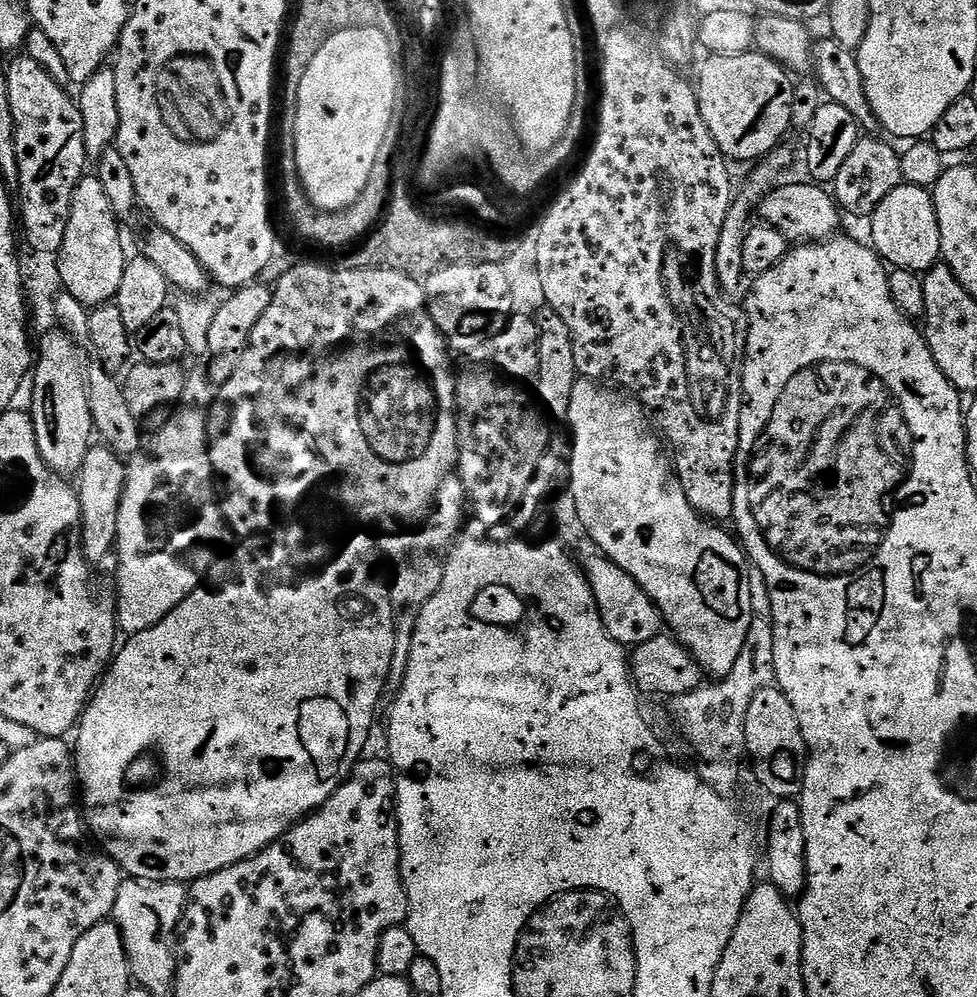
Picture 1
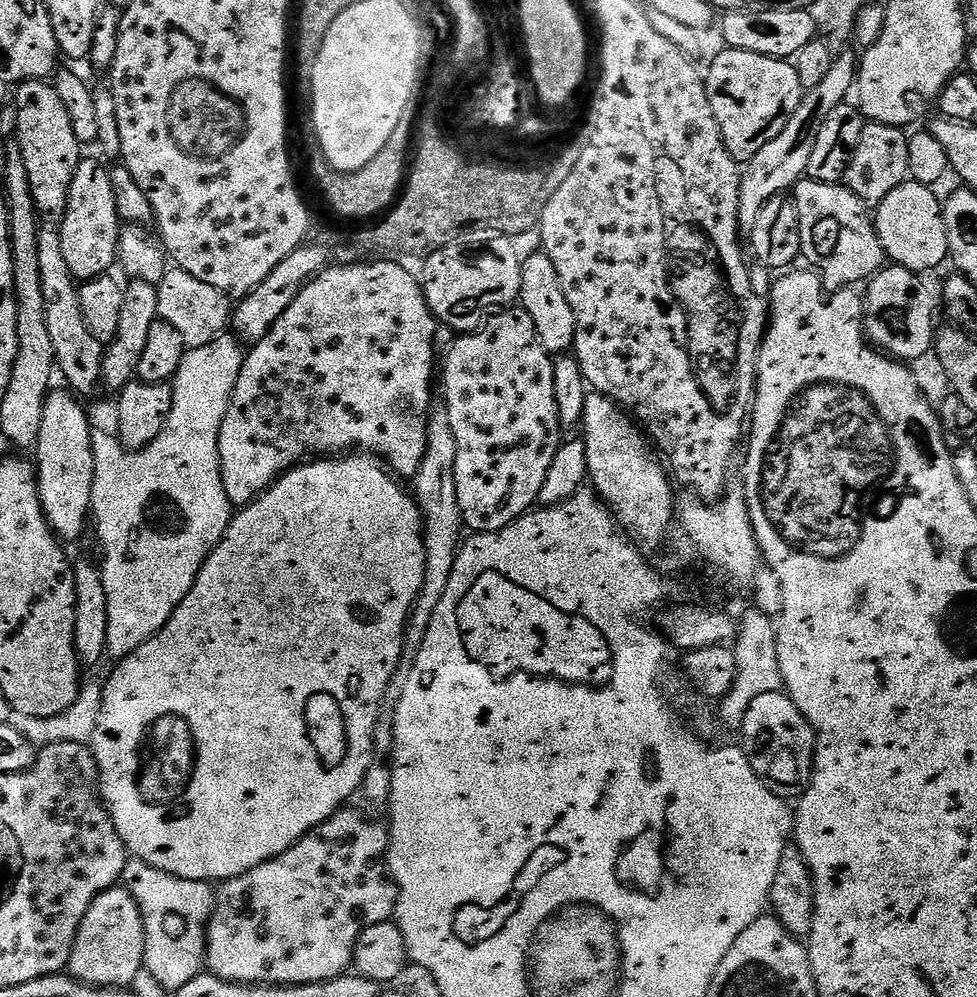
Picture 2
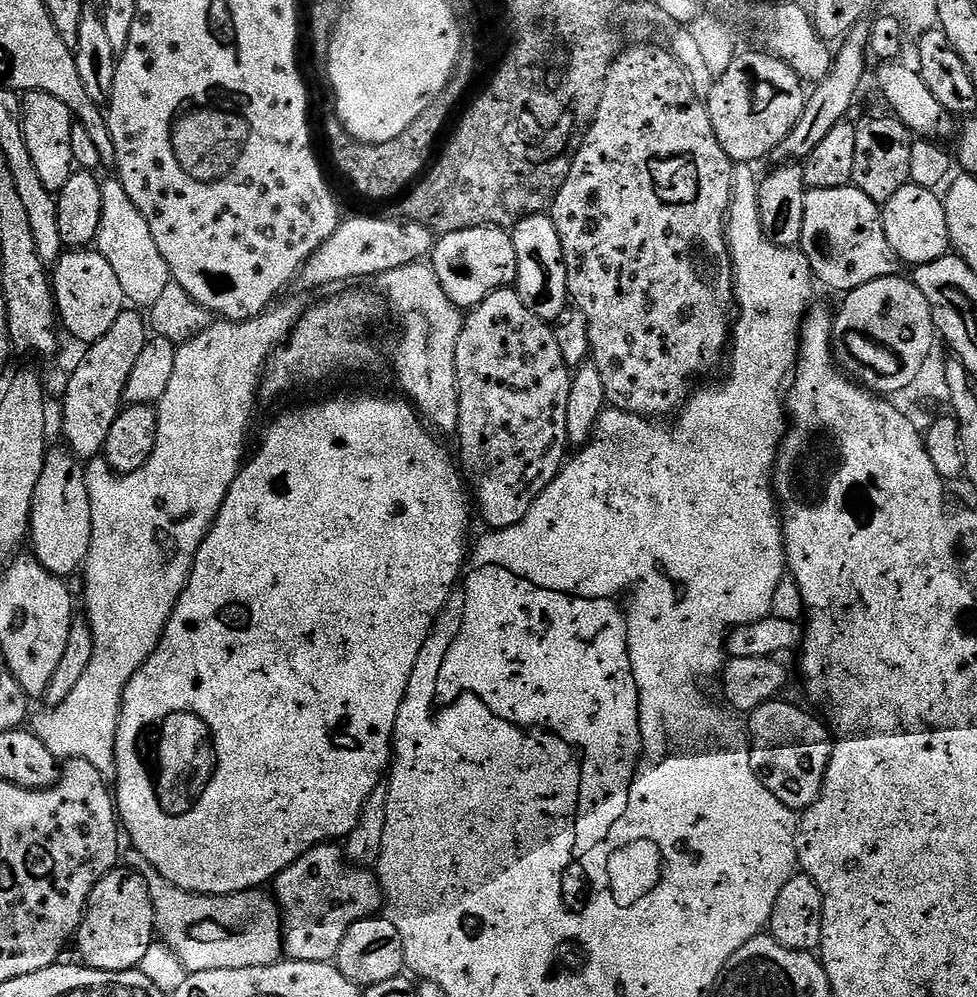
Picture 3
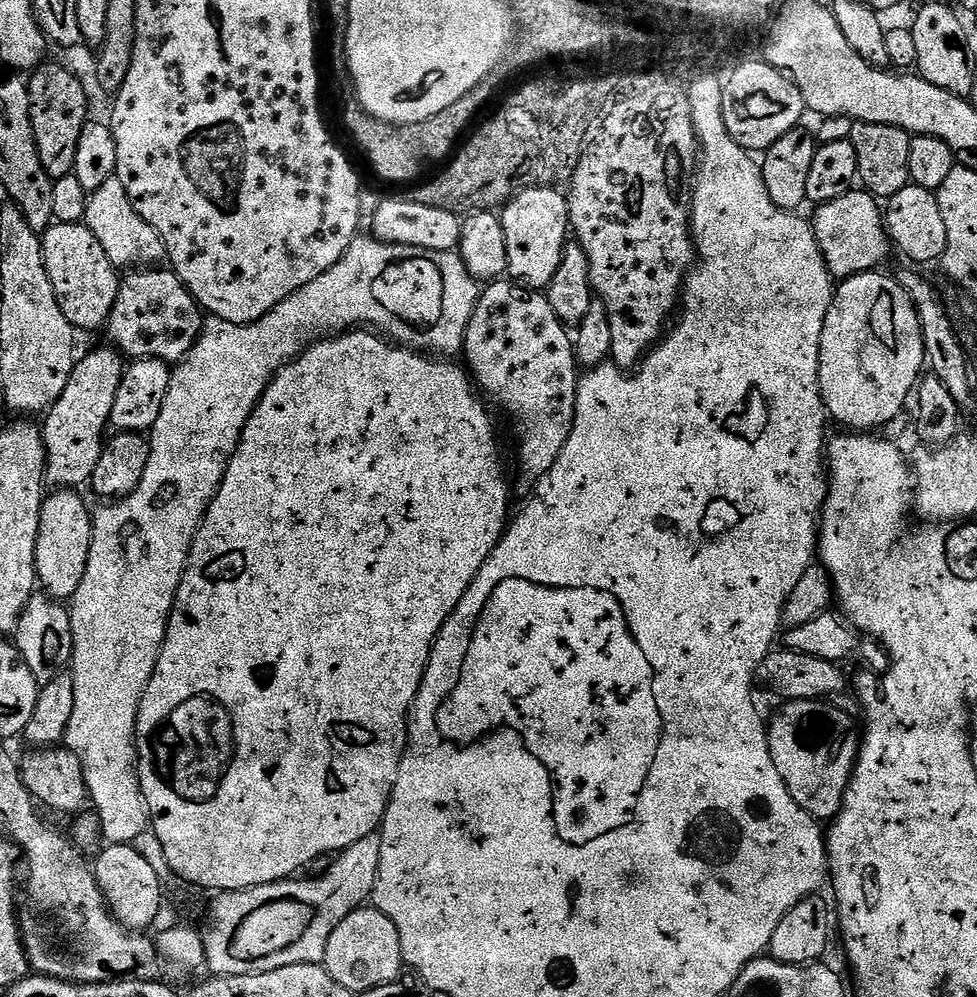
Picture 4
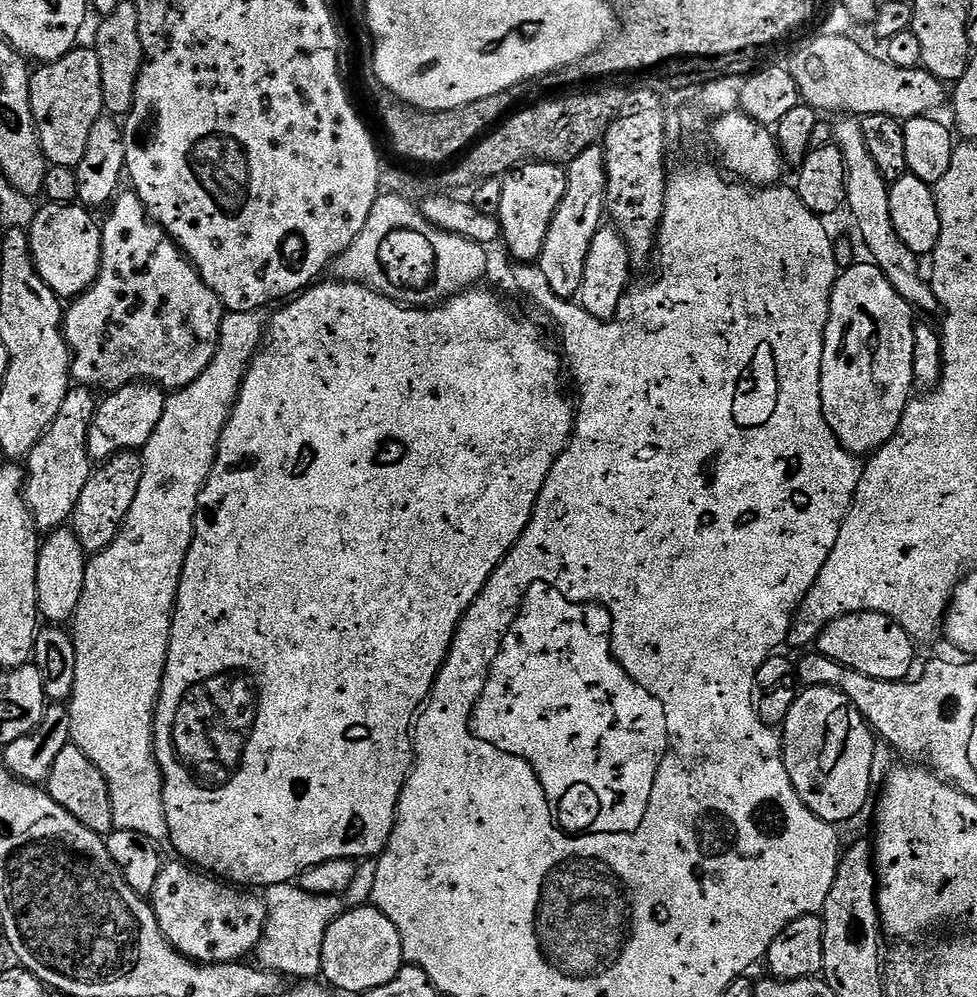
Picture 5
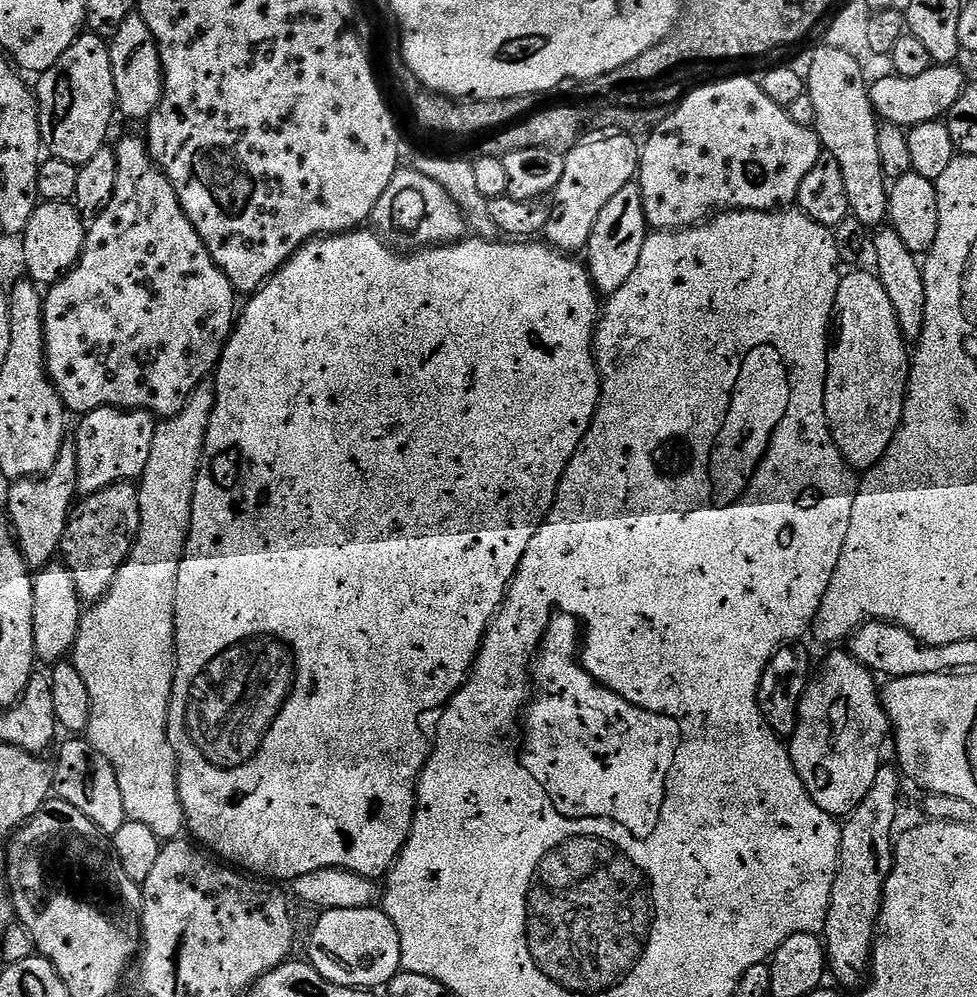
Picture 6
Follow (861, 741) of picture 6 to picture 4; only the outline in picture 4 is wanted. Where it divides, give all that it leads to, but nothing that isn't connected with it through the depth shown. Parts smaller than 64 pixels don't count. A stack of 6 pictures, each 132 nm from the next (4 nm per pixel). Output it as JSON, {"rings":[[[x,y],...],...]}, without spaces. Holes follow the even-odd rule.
{"rings":[[[823,699],[790,700],[767,725],[768,749],[786,790],[802,810],[821,822],[831,821],[840,812],[858,751],[857,725],[855,728],[851,718],[832,704]]]}

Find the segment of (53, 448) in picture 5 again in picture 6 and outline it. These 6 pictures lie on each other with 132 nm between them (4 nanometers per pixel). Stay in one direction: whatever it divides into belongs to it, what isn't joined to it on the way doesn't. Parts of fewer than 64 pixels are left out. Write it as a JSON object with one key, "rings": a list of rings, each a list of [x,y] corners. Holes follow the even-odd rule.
{"rings":[[[65,442],[58,454],[58,462],[44,476],[38,476],[30,480],[17,480],[9,483],[8,509],[6,515],[12,522],[12,530],[16,534],[16,541],[22,550],[22,558],[33,570],[45,568],[47,564],[57,559],[60,551],[60,543],[66,534],[68,518],[74,511],[74,505],[78,500],[78,454],[75,443]]]}

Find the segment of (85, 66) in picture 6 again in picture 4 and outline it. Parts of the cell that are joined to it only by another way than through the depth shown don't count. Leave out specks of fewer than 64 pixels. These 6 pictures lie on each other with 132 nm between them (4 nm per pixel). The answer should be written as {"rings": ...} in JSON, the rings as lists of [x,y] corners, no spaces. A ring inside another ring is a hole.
{"rings":[[[40,66],[31,73],[32,80],[27,81],[28,97],[30,98],[30,118],[34,138],[38,146],[38,158],[42,158],[42,166],[46,174],[51,176],[53,181],[58,181],[63,176],[72,175],[74,158],[78,154],[78,138],[82,138],[82,126],[90,119],[88,113],[88,92],[84,84],[68,68],[48,68]]]}

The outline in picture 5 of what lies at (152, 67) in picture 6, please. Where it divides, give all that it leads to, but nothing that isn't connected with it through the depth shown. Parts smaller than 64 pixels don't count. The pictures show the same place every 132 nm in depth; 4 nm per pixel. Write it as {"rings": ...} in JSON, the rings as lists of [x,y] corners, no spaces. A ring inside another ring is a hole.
{"rings":[[[125,2],[99,22],[101,24],[96,32],[94,51],[98,54],[98,62],[102,66],[104,111],[113,118],[123,118],[132,109],[138,74],[144,64],[142,38],[138,34],[138,10],[135,3]]]}

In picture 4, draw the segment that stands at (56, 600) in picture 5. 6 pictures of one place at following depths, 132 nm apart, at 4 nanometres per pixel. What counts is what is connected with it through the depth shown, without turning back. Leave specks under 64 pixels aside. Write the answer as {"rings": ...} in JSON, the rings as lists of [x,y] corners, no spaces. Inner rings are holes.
{"rings":[[[52,490],[45,495],[38,542],[36,543],[36,579],[39,587],[53,600],[71,601],[72,595],[86,574],[86,562],[90,558],[93,513],[88,512],[81,493],[76,490]]]}

